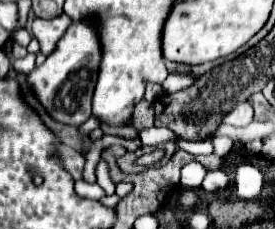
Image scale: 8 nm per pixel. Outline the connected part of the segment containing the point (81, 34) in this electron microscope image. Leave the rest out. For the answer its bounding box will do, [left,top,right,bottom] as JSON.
[27,21,101,127]

